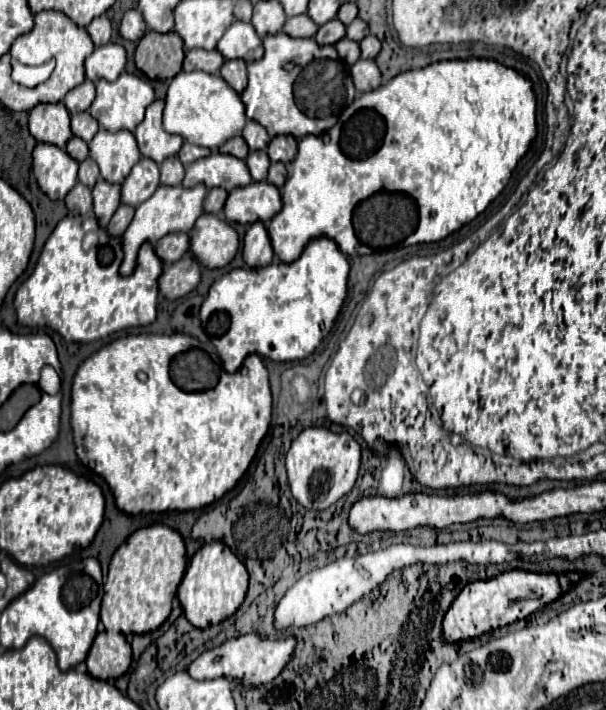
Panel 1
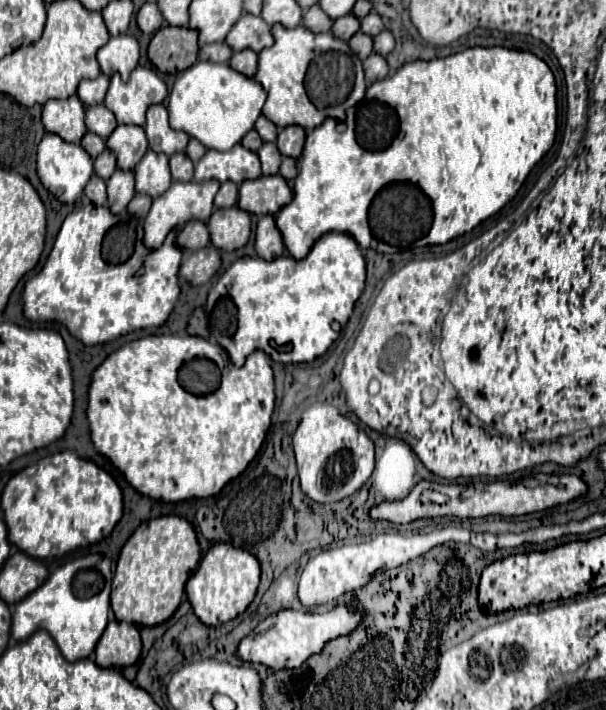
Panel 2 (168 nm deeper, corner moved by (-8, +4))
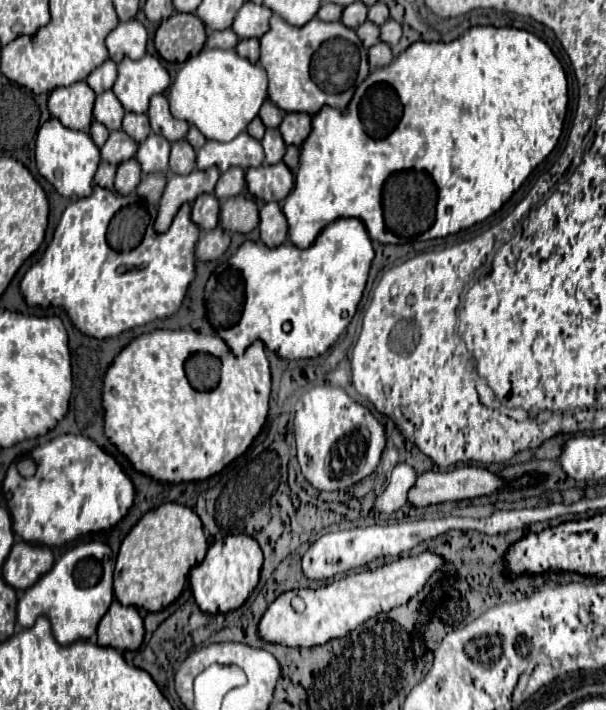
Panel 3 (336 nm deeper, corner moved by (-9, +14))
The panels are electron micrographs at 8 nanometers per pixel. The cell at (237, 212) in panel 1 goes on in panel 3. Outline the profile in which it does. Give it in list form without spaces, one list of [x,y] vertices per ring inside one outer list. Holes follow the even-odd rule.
[[[283,162],[273,164],[273,166],[261,164],[257,168],[249,168],[245,172],[245,180],[247,180],[247,190],[257,200],[263,200],[263,202],[285,200],[295,182],[291,170]]]

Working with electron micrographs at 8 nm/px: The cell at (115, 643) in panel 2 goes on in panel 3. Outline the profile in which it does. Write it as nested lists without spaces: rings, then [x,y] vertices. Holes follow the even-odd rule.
[[[117,600],[109,606],[97,628],[97,644],[111,646],[121,652],[137,650],[143,642],[143,618],[137,608],[125,608]]]

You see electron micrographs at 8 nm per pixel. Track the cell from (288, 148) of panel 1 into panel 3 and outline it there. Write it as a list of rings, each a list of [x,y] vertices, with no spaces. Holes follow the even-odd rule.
[[[285,114],[279,130],[287,144],[301,146],[303,140],[311,132],[311,116],[309,114]]]

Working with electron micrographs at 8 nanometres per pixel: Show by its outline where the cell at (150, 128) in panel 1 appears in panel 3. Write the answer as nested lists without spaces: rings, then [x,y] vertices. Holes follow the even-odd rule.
[[[163,94],[151,98],[147,116],[151,120],[153,132],[165,136],[169,142],[177,142],[177,140],[183,140],[187,136],[189,124],[185,120],[177,120],[177,118],[171,116],[169,102],[167,102],[167,98]]]

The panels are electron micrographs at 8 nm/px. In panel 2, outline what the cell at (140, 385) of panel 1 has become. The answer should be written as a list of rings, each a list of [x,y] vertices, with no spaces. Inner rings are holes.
[[[146,336],[140,340],[134,340],[130,344],[124,344],[122,348],[118,348],[116,352],[112,352],[92,374],[92,382],[88,388],[88,422],[90,422],[90,438],[92,444],[96,446],[96,450],[100,450],[106,458],[112,460],[112,464],[126,476],[126,480],[144,496],[156,498],[156,500],[164,500],[164,502],[180,502],[180,500],[190,500],[190,498],[210,498],[214,494],[218,494],[218,490],[222,490],[222,486],[226,486],[226,482],[230,482],[230,478],[236,478],[238,474],[242,474],[244,468],[252,462],[252,458],[257,456],[262,449],[262,445],[267,439],[267,434],[271,426],[271,418],[274,411],[274,377],[270,364],[270,358],[256,350],[254,354],[250,354],[246,358],[246,364],[242,368],[236,368],[230,364],[230,357],[221,346],[212,343],[209,339],[200,338],[200,336]],[[196,356],[204,356],[215,362],[222,372],[222,384],[218,388],[218,392],[214,394],[206,394],[206,396],[194,396],[190,392],[186,392],[178,380],[176,374],[180,366],[190,361]]]

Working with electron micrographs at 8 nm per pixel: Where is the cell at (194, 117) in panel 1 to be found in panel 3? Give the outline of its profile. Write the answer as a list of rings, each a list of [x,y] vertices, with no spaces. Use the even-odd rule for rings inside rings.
[[[201,50],[177,72],[167,98],[171,102],[171,114],[177,120],[197,126],[209,140],[231,142],[259,114],[267,98],[267,72],[241,58],[235,50]]]

